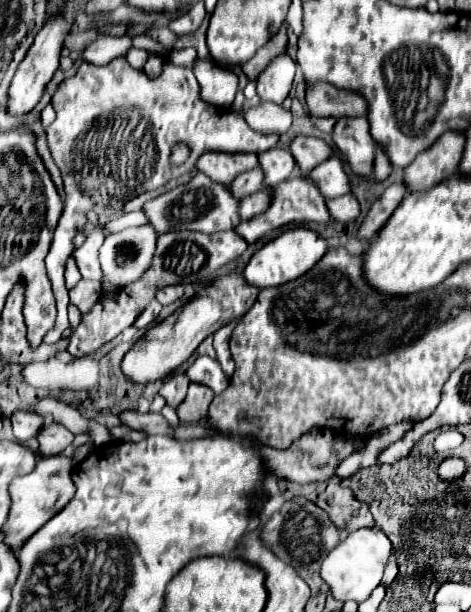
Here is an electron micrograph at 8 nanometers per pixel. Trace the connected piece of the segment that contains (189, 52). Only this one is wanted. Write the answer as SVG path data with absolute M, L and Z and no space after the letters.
M184 49L184 51L172 51L168 57L170 63L174 65L184 65L184 67L192 67L196 61L196 51L194 49Z

